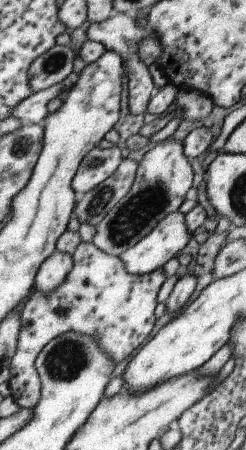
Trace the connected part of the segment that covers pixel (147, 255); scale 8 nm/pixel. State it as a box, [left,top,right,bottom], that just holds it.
[118,210,191,274]

